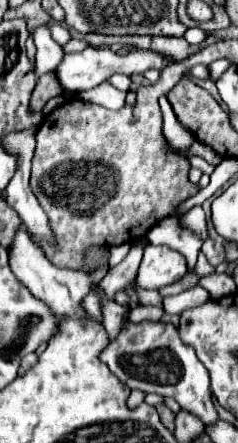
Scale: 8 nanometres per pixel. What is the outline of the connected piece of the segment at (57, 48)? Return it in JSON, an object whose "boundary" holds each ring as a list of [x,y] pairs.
{"boundary":[[[41,26],[35,30],[33,34],[35,38],[36,55],[35,55],[35,76],[43,76],[45,72],[49,70],[55,70],[57,64],[63,60],[65,52],[63,52],[63,46],[57,44],[51,34],[49,34],[49,28],[47,26]]]}

